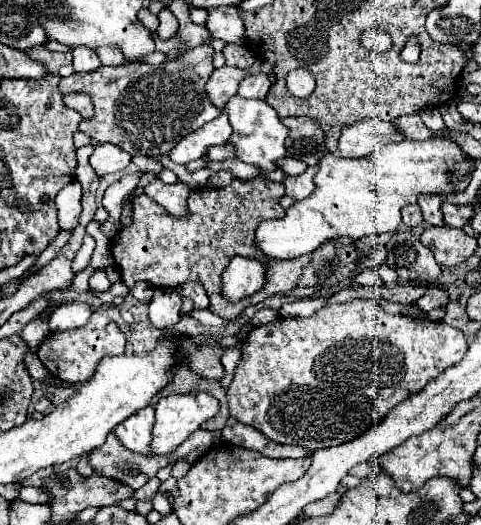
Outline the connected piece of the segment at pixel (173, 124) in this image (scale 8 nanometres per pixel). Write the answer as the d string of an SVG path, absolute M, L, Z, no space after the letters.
M203 42L187 50L181 60L151 66L143 62L125 62L121 66L99 66L95 72L71 74L61 80L61 92L89 92L95 104L93 120L83 120L79 130L87 136L109 142L129 152L131 156L159 156L169 150L189 132L199 130L221 114L209 104L205 84L213 74L213 46Z

